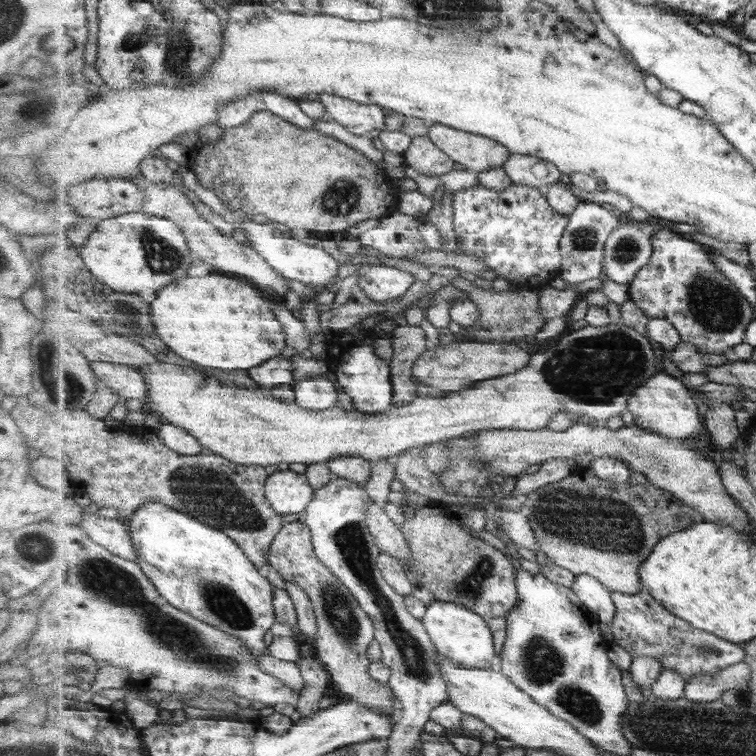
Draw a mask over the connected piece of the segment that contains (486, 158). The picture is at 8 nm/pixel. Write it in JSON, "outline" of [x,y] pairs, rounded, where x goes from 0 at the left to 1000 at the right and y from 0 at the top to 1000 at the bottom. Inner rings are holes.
{"outline":[[[589,164],[570,165],[566,183],[615,224],[632,230],[667,221],[677,206],[671,193],[655,185],[603,172]]]}

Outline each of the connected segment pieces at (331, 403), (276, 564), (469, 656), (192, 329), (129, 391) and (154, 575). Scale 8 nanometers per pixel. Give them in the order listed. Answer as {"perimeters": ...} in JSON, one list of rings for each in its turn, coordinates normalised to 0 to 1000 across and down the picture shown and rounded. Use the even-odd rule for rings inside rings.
{"perimeters":[[[[430,496],[399,503],[388,513],[390,530],[401,540],[414,544],[429,544],[448,537],[446,513]]],[[[394,688],[376,692],[353,730],[353,739],[374,767],[390,771],[409,787],[421,824],[418,870],[430,878],[443,907],[456,918],[456,923],[492,938],[501,938],[519,952],[519,944],[522,944],[517,925],[517,921],[522,921],[520,911],[515,905],[496,899],[488,889],[492,877],[485,868],[485,860],[497,845],[497,828],[464,780],[418,734],[409,694]]],[[[573,795],[560,819],[565,837],[578,854],[578,862],[591,873],[612,884],[656,886],[659,884],[657,857],[646,820],[624,806],[607,799]]],[[[286,358],[278,360],[271,368],[250,365],[213,384],[213,392],[208,392],[202,399],[201,425],[208,429],[208,444],[218,450],[218,455],[229,460],[229,466],[247,474],[250,479],[274,484],[269,487],[271,489],[325,489],[331,500],[348,516],[382,509],[385,503],[389,503],[389,481],[384,474],[370,471],[372,464],[381,458],[380,440],[360,406],[353,405],[348,388],[348,382],[316,365]]],[[[119,478],[127,500],[161,526],[184,526],[192,530],[197,512],[188,492],[179,485],[146,479]]],[[[214,664],[189,665],[175,683],[171,700],[183,730],[181,745],[218,794],[262,820],[279,825],[306,841],[316,843],[328,852],[335,865],[353,866],[351,836],[366,824],[365,802],[361,800],[364,776],[353,767],[352,759],[345,758],[339,746],[335,746],[308,710],[250,679],[239,677]]]]}

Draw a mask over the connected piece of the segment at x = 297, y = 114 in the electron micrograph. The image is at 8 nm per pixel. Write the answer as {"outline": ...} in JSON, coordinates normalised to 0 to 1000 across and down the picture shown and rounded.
{"outline":[[[343,120],[341,123],[351,134],[352,146],[361,148],[365,153],[372,153],[374,159],[380,159],[396,169],[414,172],[417,157],[401,148],[394,132],[361,120]]]}

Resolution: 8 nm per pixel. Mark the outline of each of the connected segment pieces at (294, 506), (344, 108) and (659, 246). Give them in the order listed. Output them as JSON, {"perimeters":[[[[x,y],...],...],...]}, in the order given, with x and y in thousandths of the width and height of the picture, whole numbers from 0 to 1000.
{"perimeters":[[[[382,620],[365,622],[352,639],[353,659],[372,680],[403,677],[415,660],[415,649],[405,627],[394,627]]],[[[429,122],[422,132],[433,143],[440,159],[462,176],[488,180],[491,172],[508,173],[512,169],[515,147],[493,138],[476,138],[471,132]]],[[[869,303],[862,312],[864,339],[837,373],[831,374],[835,397],[858,421],[884,421],[899,439],[903,451],[919,455],[931,468],[967,470],[971,458],[985,454],[988,433],[999,423],[992,397],[983,392],[974,376],[948,354],[944,336],[938,328],[913,317],[889,303]]]]}

